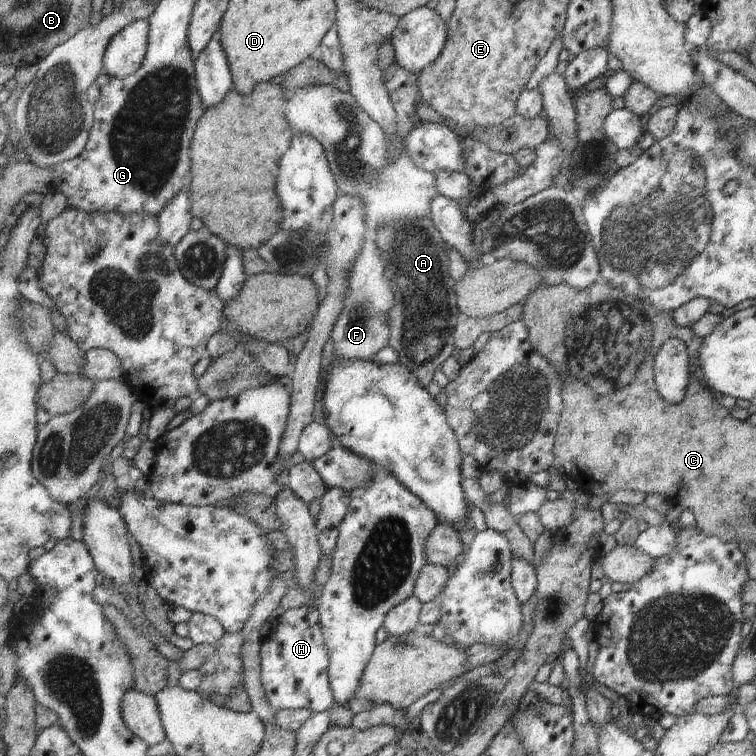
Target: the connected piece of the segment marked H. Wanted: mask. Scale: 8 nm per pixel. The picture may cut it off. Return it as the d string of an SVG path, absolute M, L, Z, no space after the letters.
M316 606L286 609L271 624L269 640L261 643L263 688L275 712L309 709L322 713L336 705L330 683L329 650L319 620L321 614Z

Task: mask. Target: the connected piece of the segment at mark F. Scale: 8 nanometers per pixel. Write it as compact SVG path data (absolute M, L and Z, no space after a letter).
M374 236L368 237L363 244L361 256L349 274L349 292L332 332L335 358L338 360L373 360L390 344L391 324L389 317L395 308L395 292L385 276L387 268Z

